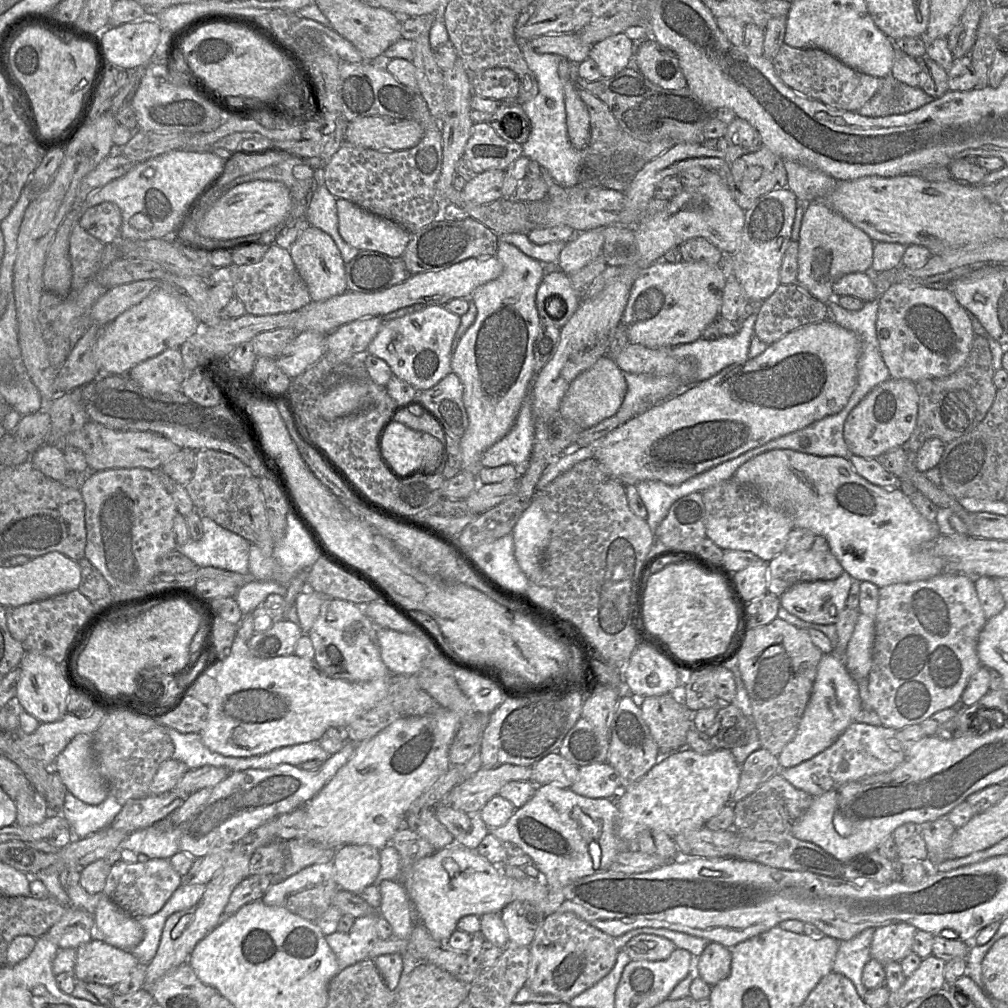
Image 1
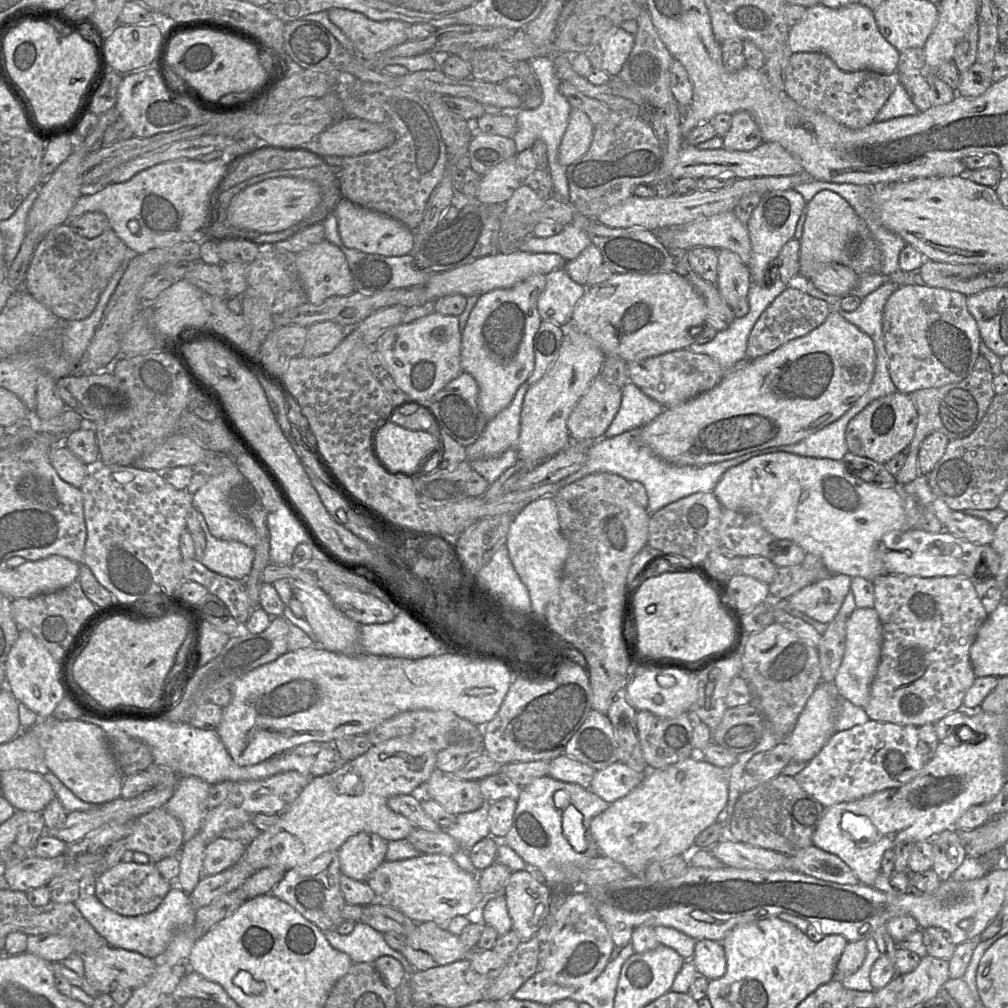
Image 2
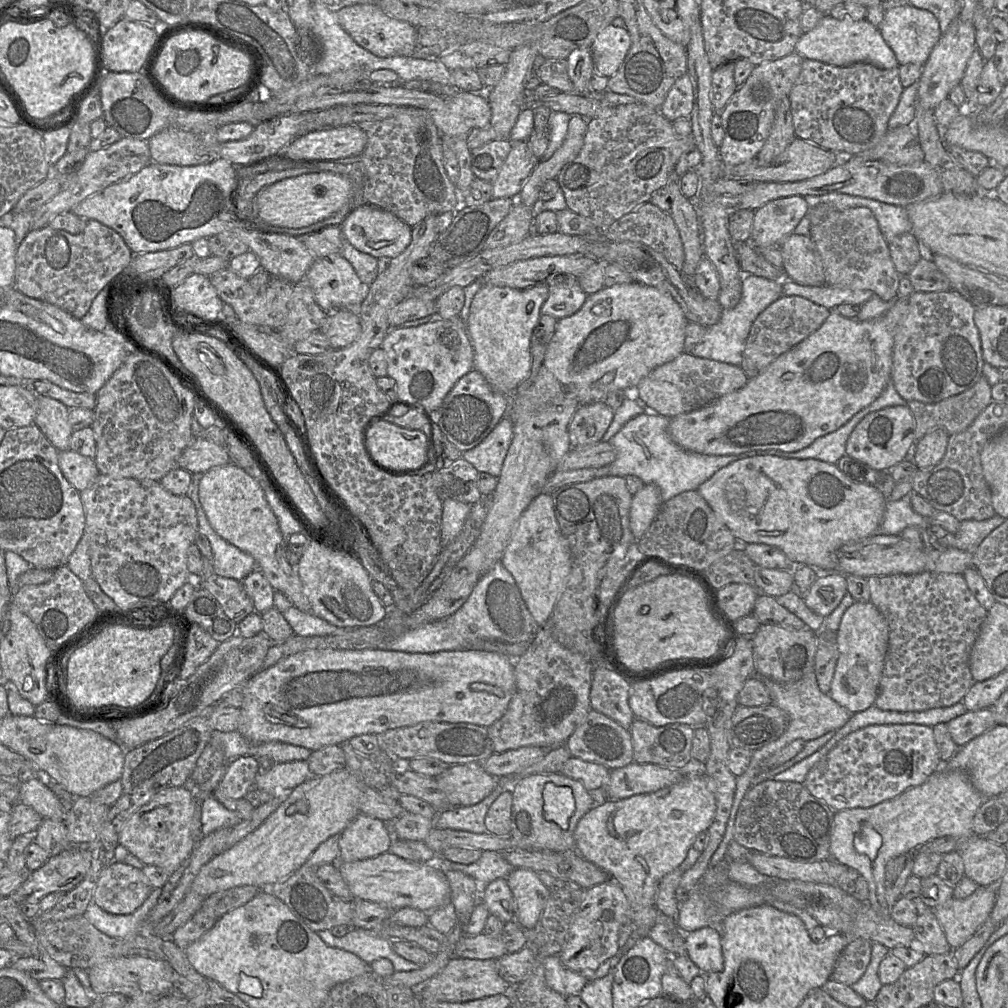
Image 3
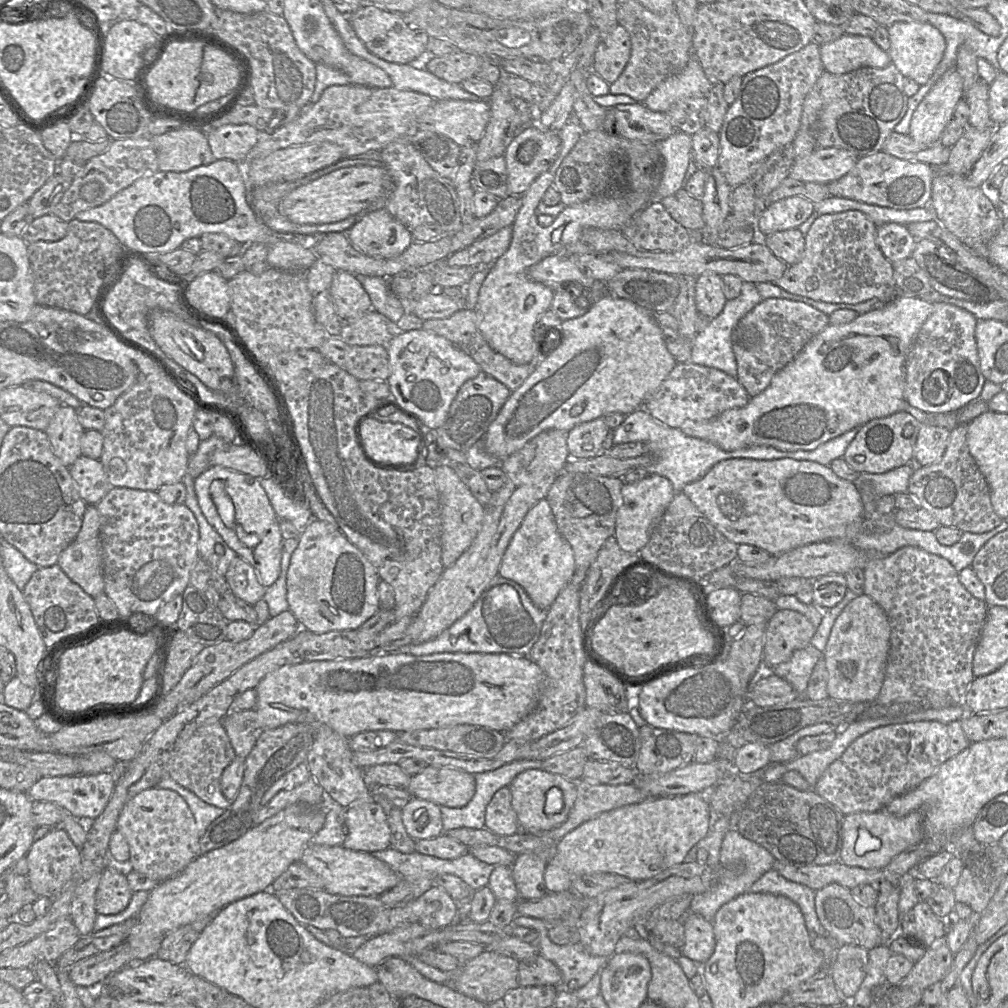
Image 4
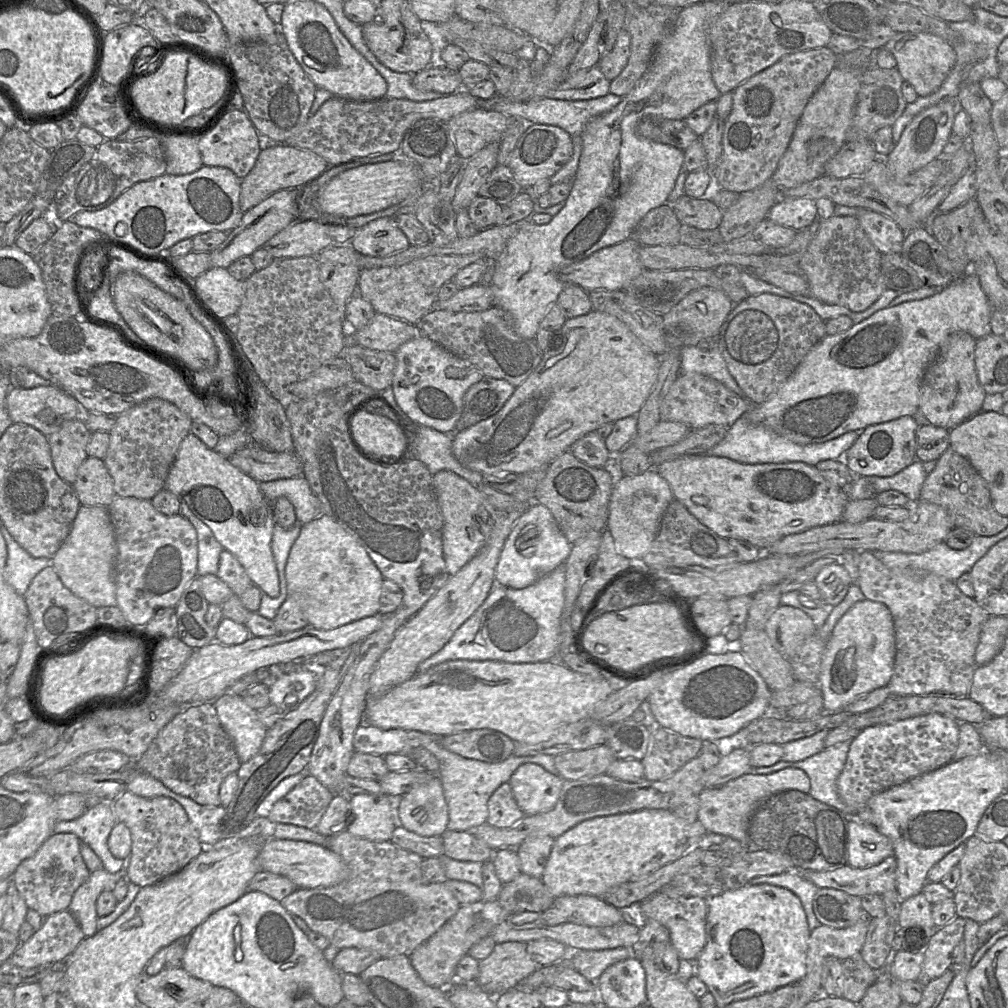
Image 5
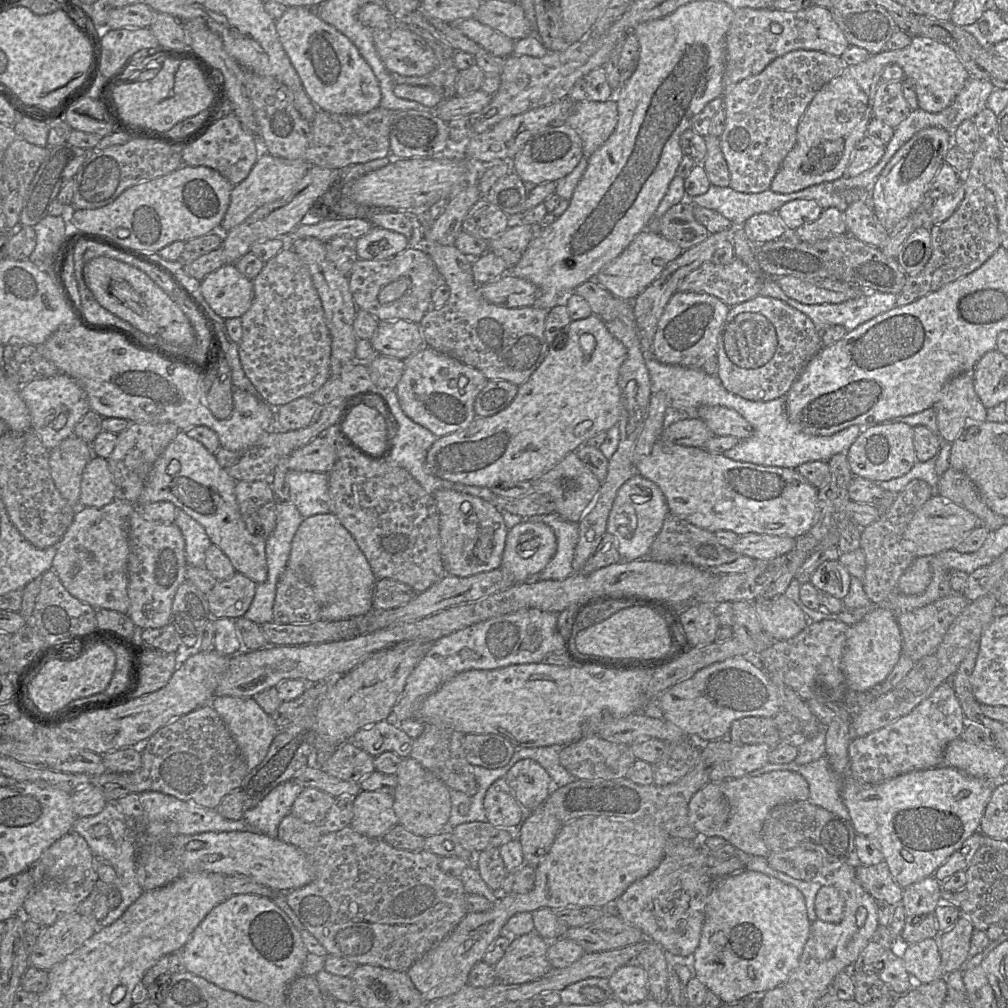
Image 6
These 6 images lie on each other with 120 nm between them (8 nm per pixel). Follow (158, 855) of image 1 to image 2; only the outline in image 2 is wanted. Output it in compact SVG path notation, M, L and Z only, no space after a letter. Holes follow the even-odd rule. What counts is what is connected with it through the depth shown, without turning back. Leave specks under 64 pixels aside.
M195 776L181 777L171 799L164 806L176 817L183 828L184 843L201 830L206 809L206 798L211 785Z

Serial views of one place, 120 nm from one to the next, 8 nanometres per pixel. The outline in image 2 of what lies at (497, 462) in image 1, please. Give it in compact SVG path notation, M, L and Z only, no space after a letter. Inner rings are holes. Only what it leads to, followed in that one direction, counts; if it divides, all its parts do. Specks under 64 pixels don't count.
M526 382L521 384L511 403L488 422L473 444L465 447L468 461L497 457L508 449L516 448L520 435L522 404L528 388Z

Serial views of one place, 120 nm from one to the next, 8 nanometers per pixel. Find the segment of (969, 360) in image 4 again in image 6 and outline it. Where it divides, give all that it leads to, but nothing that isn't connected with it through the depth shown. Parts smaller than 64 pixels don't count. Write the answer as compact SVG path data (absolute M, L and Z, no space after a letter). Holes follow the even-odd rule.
M973 372L954 377L932 407L944 442L952 443L968 425L986 420L987 409L975 393Z

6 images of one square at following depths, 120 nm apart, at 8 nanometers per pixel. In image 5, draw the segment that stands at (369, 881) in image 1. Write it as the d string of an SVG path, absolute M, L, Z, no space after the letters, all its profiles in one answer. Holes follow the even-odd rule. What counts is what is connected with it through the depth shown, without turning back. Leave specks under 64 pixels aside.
M357 794L348 800L349 821L346 831L370 841L390 841L398 825L395 801L391 797L385 794Z

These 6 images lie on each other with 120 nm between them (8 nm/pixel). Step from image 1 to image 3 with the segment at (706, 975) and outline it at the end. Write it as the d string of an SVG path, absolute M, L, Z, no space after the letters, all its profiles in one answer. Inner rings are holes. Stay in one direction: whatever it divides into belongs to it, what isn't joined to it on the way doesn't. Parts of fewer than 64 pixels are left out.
M706 926L686 933L685 954L702 974L723 971L721 931L718 927Z

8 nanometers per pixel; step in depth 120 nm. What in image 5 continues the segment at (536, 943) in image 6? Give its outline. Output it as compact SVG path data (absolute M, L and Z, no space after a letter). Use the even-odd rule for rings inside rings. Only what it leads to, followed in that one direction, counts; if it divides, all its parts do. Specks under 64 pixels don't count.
M522 942L496 944L491 954L479 961L475 984L491 997L514 989L539 965L531 958Z

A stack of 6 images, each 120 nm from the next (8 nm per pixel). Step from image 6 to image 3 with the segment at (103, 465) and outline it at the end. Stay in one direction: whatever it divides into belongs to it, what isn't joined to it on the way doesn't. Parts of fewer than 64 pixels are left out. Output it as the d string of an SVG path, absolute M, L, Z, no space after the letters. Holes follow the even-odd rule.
M58 451L59 467L68 482L79 492L92 485L100 472L94 459L74 451Z

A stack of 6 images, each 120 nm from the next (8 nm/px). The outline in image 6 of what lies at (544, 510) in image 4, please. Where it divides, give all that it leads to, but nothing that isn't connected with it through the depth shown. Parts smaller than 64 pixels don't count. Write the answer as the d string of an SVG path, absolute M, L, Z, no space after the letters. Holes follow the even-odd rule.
M521 522L508 529L505 547L502 555L500 569L509 574L515 583L522 583L528 580L538 580L537 576L541 573L556 553L557 540L553 530L543 522Z

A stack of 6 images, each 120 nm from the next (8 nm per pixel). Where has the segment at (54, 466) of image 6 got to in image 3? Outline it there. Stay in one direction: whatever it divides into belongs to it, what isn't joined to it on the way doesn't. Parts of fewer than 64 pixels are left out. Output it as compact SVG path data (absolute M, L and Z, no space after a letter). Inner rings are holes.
M38 396L35 424L58 451L70 449L73 430L68 420L69 410L58 400Z

